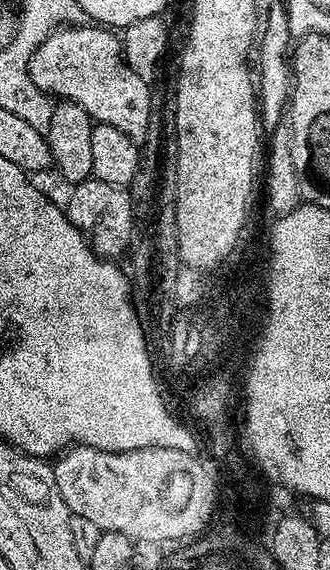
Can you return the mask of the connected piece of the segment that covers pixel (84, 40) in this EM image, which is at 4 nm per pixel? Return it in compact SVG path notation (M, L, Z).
M62 26L49 35L35 50L29 63L29 77L35 82L40 92L53 98L64 97L74 100L92 120L98 124L115 126L115 130L123 130L132 140L144 141L149 132L149 115L153 112L153 100L149 97L150 85L125 60L123 44L120 39L105 26Z

